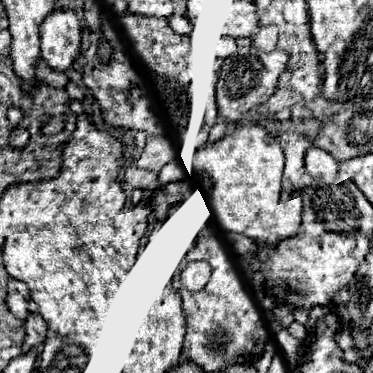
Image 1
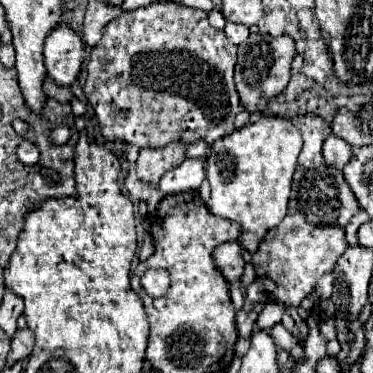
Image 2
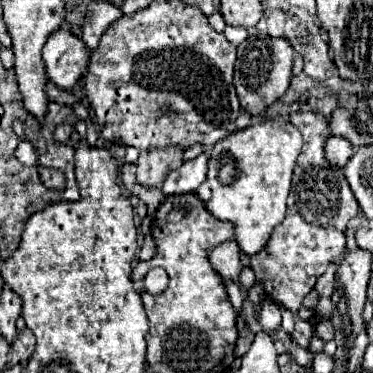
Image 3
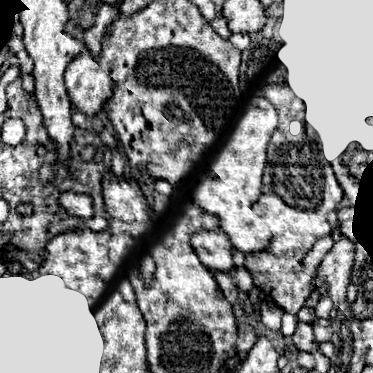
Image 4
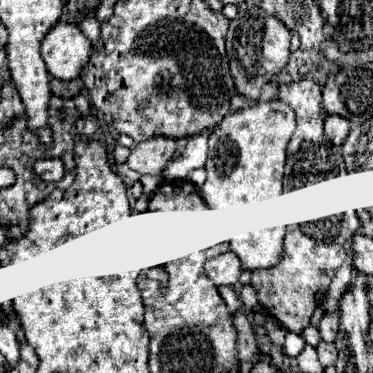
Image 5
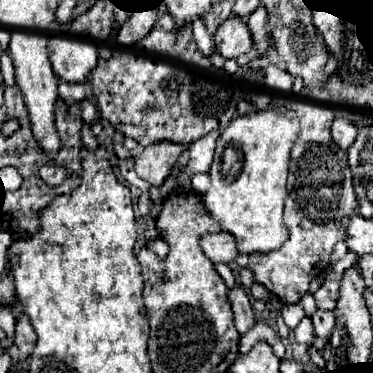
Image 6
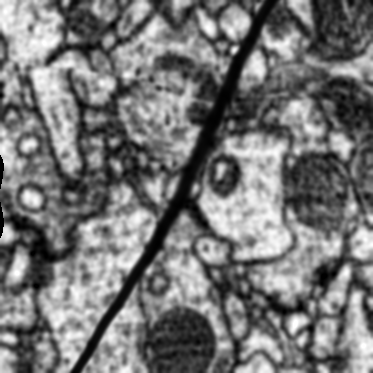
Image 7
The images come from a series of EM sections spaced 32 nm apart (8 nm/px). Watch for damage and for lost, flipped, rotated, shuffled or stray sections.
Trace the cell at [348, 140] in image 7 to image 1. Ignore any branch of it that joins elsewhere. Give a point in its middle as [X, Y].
[321, 165]

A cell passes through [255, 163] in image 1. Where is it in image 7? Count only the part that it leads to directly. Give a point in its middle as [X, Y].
[243, 184]

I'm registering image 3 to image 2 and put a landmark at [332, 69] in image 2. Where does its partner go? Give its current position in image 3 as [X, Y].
[332, 69]

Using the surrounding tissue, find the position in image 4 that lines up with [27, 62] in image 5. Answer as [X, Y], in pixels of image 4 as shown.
[52, 96]

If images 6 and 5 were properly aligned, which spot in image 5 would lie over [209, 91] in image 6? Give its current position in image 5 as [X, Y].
[201, 90]

